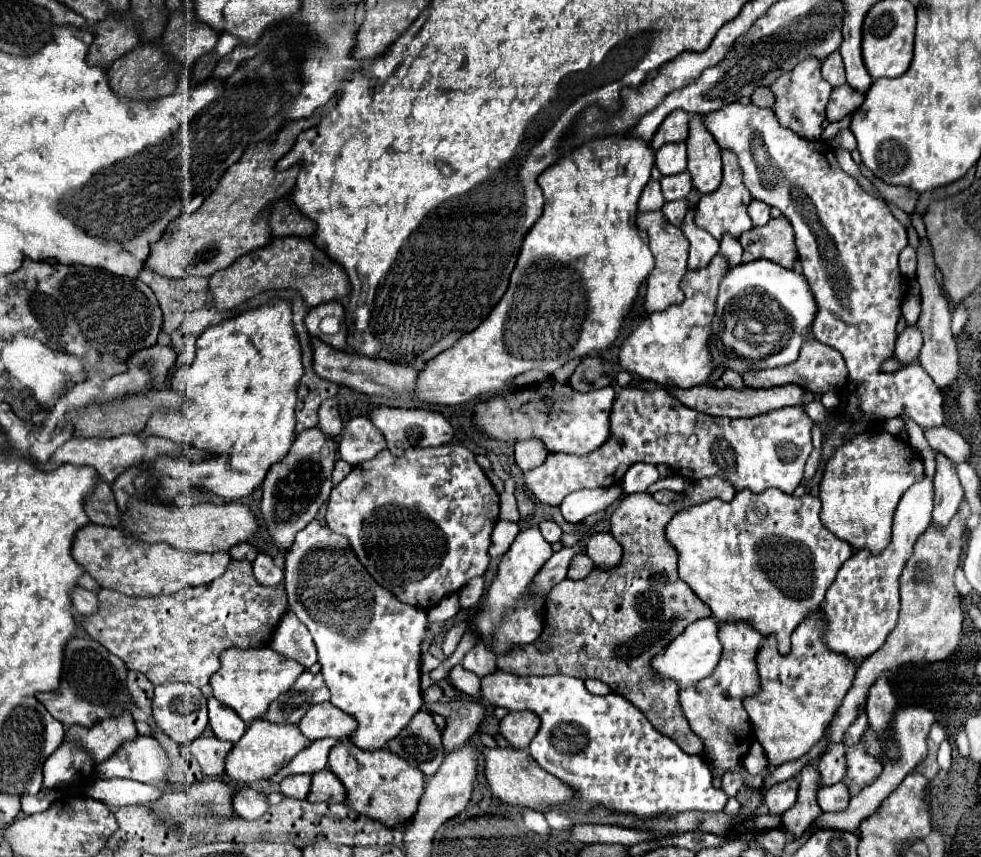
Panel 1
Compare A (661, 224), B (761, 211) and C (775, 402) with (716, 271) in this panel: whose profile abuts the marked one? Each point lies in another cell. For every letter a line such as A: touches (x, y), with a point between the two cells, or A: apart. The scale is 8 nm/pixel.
A: touches (675, 303)
B: apart
C: touches (684, 388)

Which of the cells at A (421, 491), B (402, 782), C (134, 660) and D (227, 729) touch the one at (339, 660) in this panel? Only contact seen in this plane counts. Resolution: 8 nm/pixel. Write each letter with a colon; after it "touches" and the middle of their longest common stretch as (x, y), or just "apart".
A: touches (369, 573)
B: touches (363, 749)
C: touches (286, 595)
D: apart

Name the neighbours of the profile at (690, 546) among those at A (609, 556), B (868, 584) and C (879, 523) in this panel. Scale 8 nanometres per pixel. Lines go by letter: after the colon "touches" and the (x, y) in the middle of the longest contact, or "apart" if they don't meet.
A: apart
B: touches (833, 581)
C: touches (829, 528)

